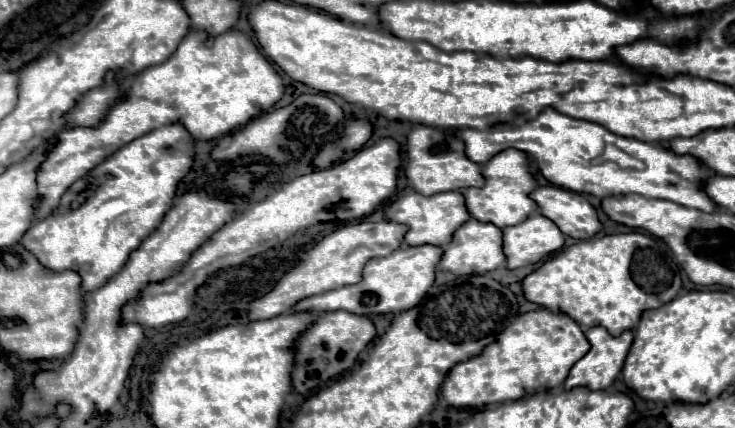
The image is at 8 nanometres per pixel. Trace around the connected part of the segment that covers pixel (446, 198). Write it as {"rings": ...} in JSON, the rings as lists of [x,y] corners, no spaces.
{"rings":[[[448,191],[448,193],[438,193],[432,197],[424,197],[418,193],[408,193],[400,199],[396,199],[392,205],[386,207],[384,219],[400,225],[408,225],[408,231],[404,235],[404,243],[410,247],[418,245],[436,245],[436,247],[446,247],[452,241],[454,231],[470,219],[470,213],[466,211],[464,197],[462,193]]]}

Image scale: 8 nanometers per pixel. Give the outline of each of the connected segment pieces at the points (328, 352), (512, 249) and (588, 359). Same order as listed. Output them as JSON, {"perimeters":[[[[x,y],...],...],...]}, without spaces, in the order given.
{"perimeters":[[[[330,311],[316,317],[316,321],[298,337],[294,345],[294,369],[292,369],[292,389],[294,393],[306,395],[318,385],[338,377],[350,369],[358,353],[374,339],[376,329],[368,317],[350,315],[348,311]]],[[[540,213],[530,215],[514,227],[504,227],[502,235],[506,269],[540,263],[564,245],[564,235],[560,229]]],[[[590,327],[586,331],[586,339],[590,343],[590,351],[574,363],[568,379],[564,381],[564,389],[608,389],[624,365],[634,335],[632,331],[624,331],[622,335],[612,337],[604,327]]]]}

